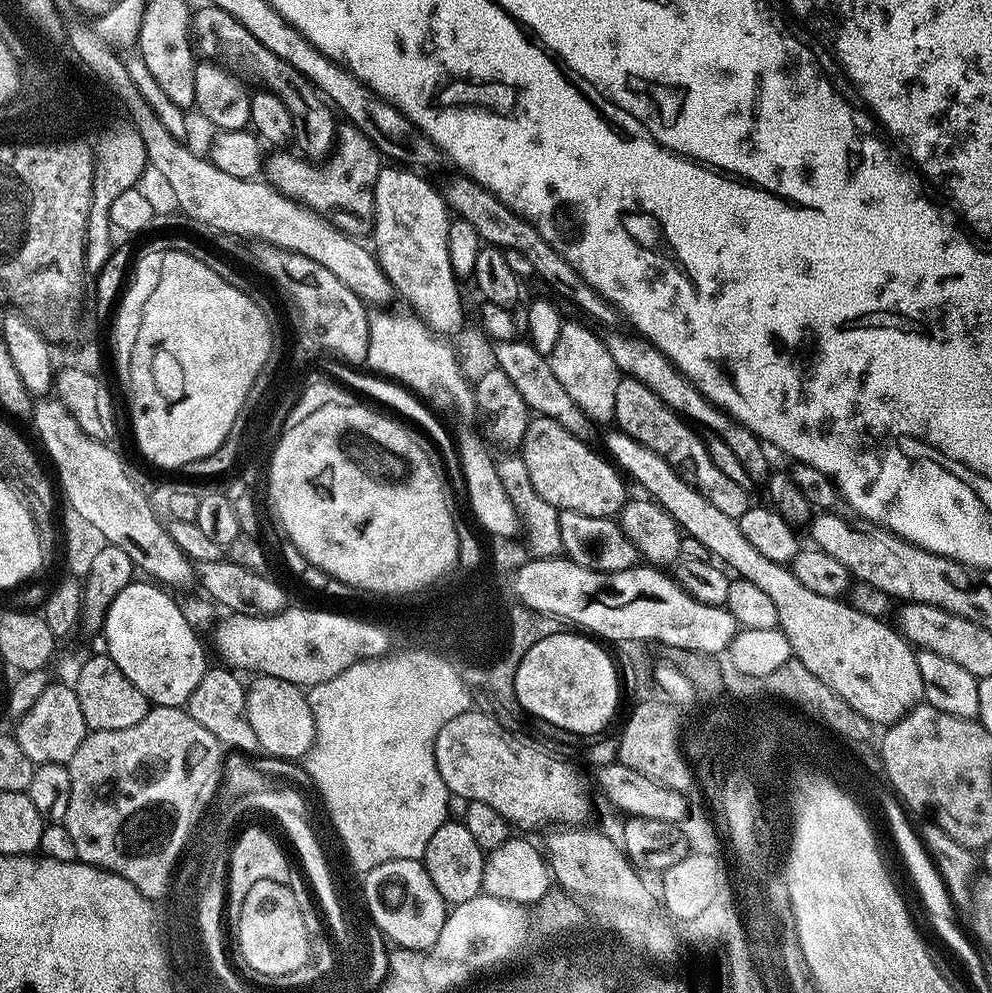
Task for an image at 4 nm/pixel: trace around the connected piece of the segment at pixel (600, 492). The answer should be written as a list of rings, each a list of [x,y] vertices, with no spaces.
[[[533,415],[526,426],[522,459],[534,490],[550,506],[594,518],[615,517],[626,503],[623,480],[590,448],[554,422],[554,418]]]

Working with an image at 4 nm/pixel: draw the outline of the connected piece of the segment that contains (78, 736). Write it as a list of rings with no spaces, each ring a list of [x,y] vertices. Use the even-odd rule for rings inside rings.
[[[49,683],[42,690],[41,696],[37,699],[28,712],[19,717],[20,725],[14,729],[14,735],[18,746],[22,746],[22,750],[26,753],[26,758],[32,760],[33,765],[37,764],[67,764],[74,758],[74,754],[78,750],[78,746],[82,746],[84,737],[88,735],[90,729],[88,723],[82,718],[82,706],[78,706],[78,698],[76,697],[75,687],[64,684]]]

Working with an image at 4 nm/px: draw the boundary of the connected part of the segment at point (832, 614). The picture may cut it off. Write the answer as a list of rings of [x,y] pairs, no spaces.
[[[615,435],[608,440],[609,450],[616,455],[617,462],[649,492],[645,493],[672,515],[677,528],[702,542],[717,561],[723,562],[729,569],[736,569],[735,575],[739,579],[754,582],[758,590],[770,594],[770,602],[774,602],[774,610],[778,610],[778,627],[790,642],[793,657],[800,660],[802,666],[814,674],[814,678],[822,678],[834,694],[850,702],[858,714],[876,726],[896,724],[924,700],[916,652],[891,623],[883,624],[843,604],[843,599],[806,590],[806,586],[794,578],[789,567],[766,558],[766,554],[758,554],[758,550],[754,550],[754,546],[750,546],[742,535],[739,520],[730,518],[730,514],[722,514],[718,506],[685,482],[661,456],[629,436]]]

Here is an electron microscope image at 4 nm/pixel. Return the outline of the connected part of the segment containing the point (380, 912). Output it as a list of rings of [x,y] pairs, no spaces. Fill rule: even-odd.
[[[391,860],[382,866],[374,866],[363,877],[364,892],[362,900],[368,907],[368,913],[372,916],[373,922],[393,945],[417,950],[431,949],[432,943],[442,934],[446,905],[442,894],[430,882],[430,874],[426,871],[423,863],[419,860]]]

